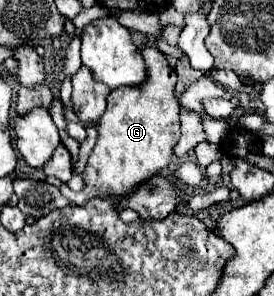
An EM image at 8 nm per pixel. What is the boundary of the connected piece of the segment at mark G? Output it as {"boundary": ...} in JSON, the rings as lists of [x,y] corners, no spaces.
{"boundary":[[[145,45],[143,57],[147,63],[147,81],[143,87],[119,87],[107,97],[107,109],[99,119],[97,141],[83,171],[85,189],[75,193],[66,183],[60,187],[71,205],[85,205],[89,199],[101,197],[113,205],[129,197],[143,181],[161,173],[173,157],[173,147],[179,141],[179,103],[175,101],[177,75],[169,69],[165,55]]]}

